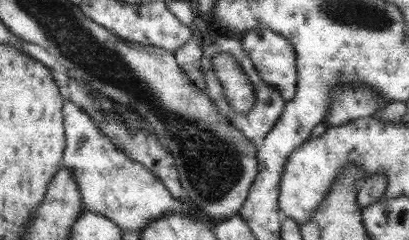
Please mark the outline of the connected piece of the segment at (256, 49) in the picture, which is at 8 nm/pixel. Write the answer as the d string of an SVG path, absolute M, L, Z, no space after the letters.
M255 28L245 32L241 41L247 57L253 61L259 77L264 82L266 88L275 89L284 101L293 100L297 92L297 65L296 52L293 45L281 34L273 32L267 28Z

